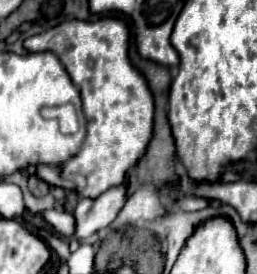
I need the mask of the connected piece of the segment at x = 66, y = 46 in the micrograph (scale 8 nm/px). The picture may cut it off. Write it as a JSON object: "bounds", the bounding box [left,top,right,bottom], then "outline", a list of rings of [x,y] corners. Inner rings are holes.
{"bounds":[24,17,154,197],"outline":[[[116,17],[95,21],[66,20],[54,29],[24,41],[28,51],[52,51],[80,89],[86,117],[86,141],[80,151],[60,167],[36,165],[36,175],[48,185],[74,189],[82,197],[98,197],[126,179],[130,167],[144,155],[152,137],[154,99],[142,75],[128,61],[128,26]],[[128,75],[128,77],[124,77]],[[100,185],[100,189],[98,189]]]}

